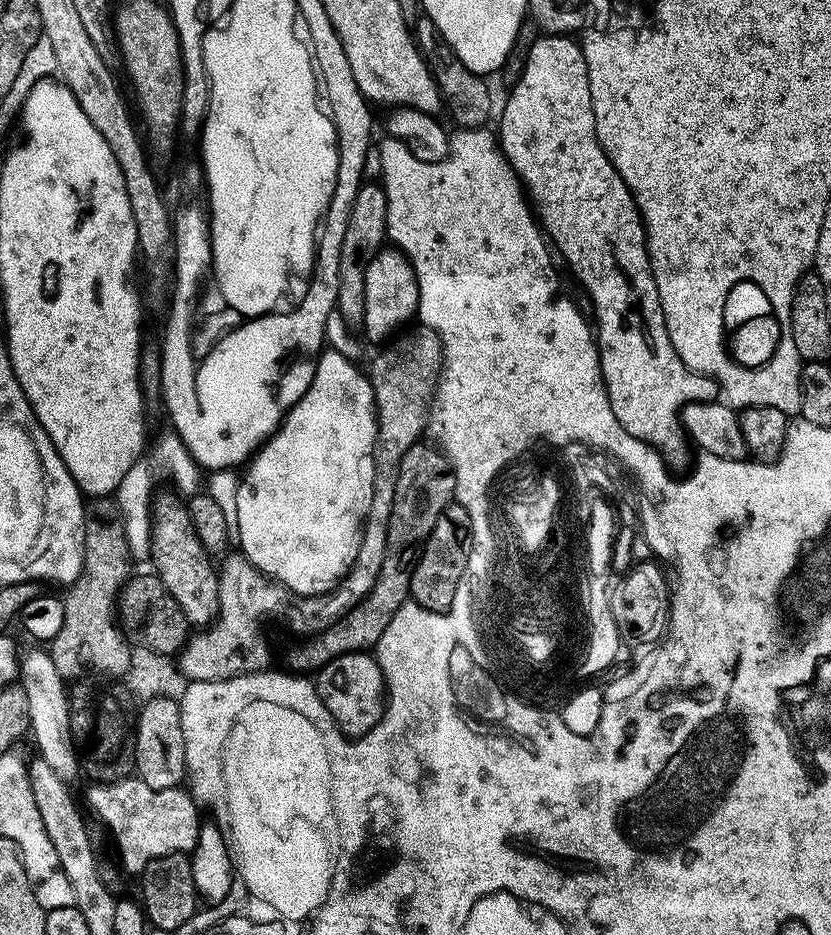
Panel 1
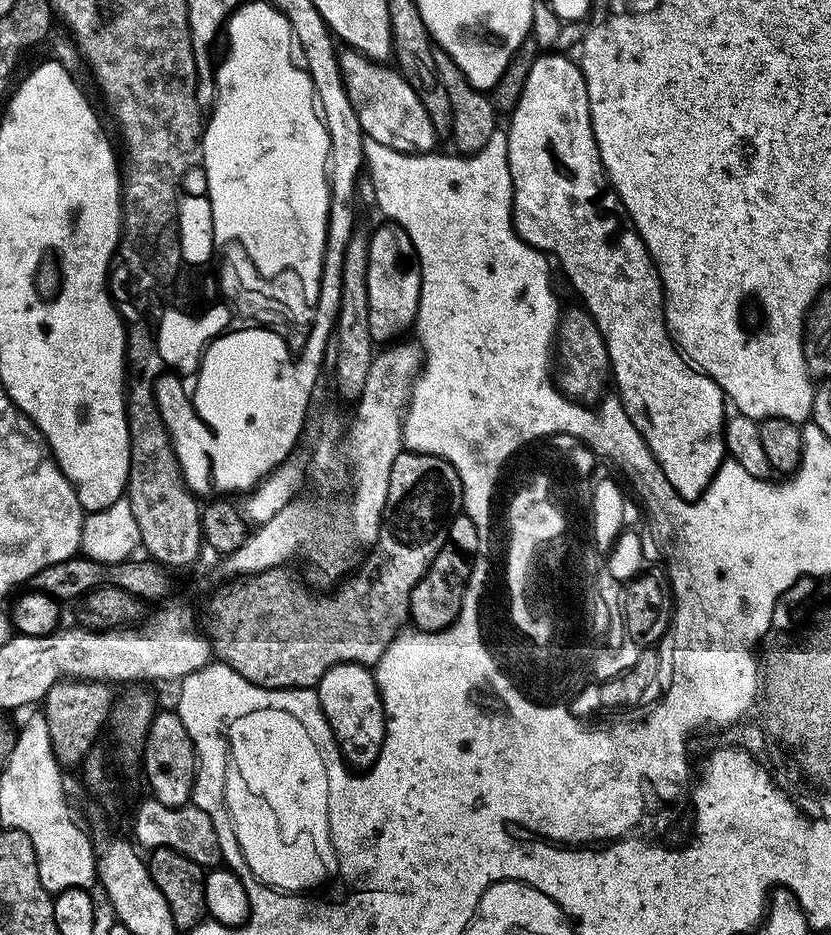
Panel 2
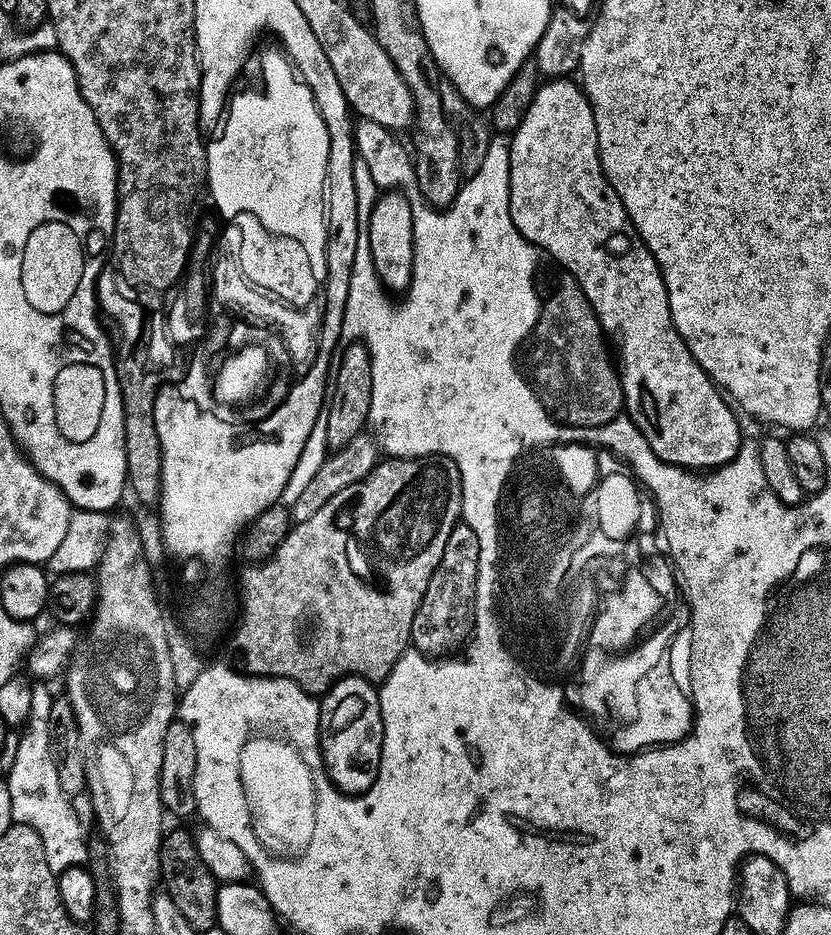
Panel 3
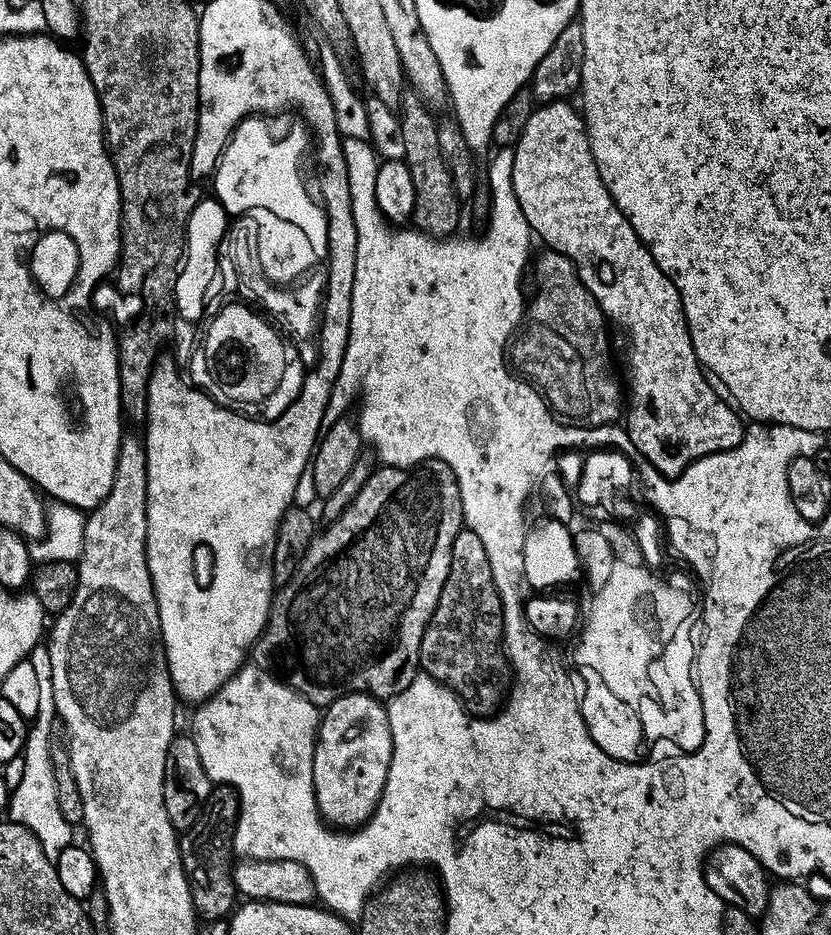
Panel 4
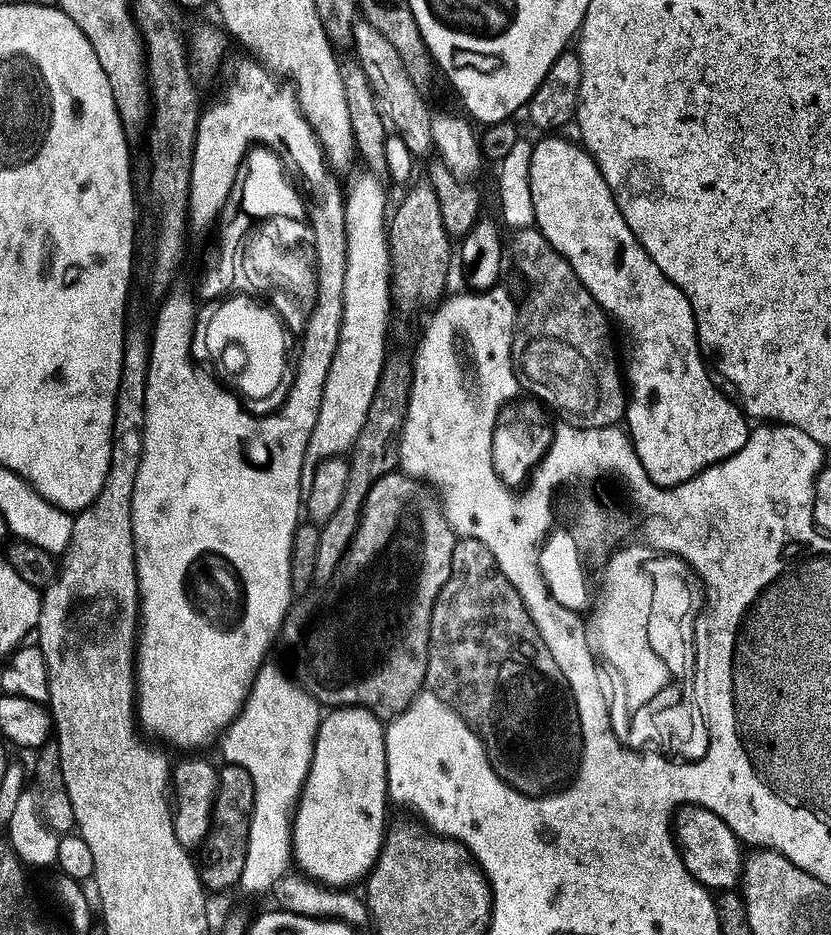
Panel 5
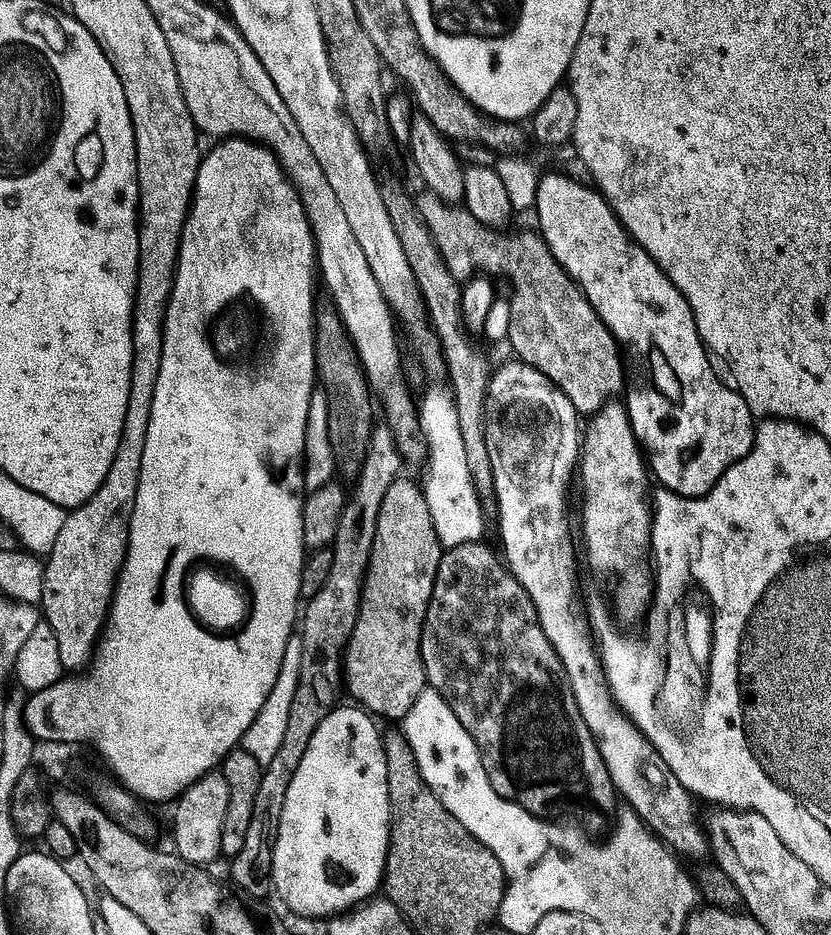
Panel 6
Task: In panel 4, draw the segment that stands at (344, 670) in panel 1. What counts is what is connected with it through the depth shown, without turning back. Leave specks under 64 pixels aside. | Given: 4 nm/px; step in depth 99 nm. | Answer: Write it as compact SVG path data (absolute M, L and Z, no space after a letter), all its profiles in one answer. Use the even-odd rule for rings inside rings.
M355 692L352 696L343 696L341 700L329 704L322 716L314 758L314 786L319 815L329 825L337 824L335 827L340 830L355 830L367 824L380 805L391 765L392 731L387 707L381 701Z

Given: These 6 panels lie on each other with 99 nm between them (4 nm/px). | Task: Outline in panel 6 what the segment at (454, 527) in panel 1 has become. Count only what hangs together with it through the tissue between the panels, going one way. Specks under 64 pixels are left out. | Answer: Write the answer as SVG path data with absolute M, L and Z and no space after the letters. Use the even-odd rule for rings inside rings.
M484 542L463 544L457 548L447 549L444 553L422 634L422 662L428 675L428 687L440 693L441 698L451 703L458 722L462 722L466 734L470 734L470 738L474 738L478 746L482 766L490 778L490 786L494 786L494 790L503 800L514 802L532 816L541 818L556 818L559 817L556 816L559 812L572 812L576 804L585 804L588 808L597 808L598 811L604 812L612 803L617 803L618 793L610 778L610 770L606 770L606 762L602 758L600 748L596 745L596 737L593 736L590 726L586 726L582 718L582 710L574 698L572 687L568 685L568 675L564 673L562 662L550 638L546 638L546 630L542 630L538 610L530 594L526 594L522 585L512 577L511 572L498 555L497 549L495 552L486 545L487 543Z

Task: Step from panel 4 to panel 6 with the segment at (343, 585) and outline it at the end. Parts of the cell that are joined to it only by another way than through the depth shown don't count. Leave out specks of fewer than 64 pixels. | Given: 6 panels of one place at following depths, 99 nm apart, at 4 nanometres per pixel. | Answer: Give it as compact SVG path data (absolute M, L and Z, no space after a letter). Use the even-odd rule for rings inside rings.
M407 478L396 480L394 486L386 490L386 498L382 498L368 573L364 576L364 591L360 593L356 629L342 657L347 695L349 692L356 699L353 701L363 705L373 717L385 716L388 720L403 722L428 687L428 675L422 662L422 634L445 551L438 538L424 488Z

